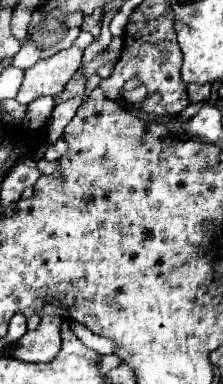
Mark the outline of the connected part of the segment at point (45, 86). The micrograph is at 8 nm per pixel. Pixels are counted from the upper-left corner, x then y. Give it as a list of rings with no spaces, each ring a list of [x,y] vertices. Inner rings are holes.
[[[80,32],[70,48],[60,50],[50,58],[38,60],[32,68],[26,70],[16,100],[20,104],[30,104],[40,96],[58,96],[64,90],[68,76],[72,76],[72,72],[76,72],[76,68],[82,64],[84,48],[92,40],[92,34]]]

